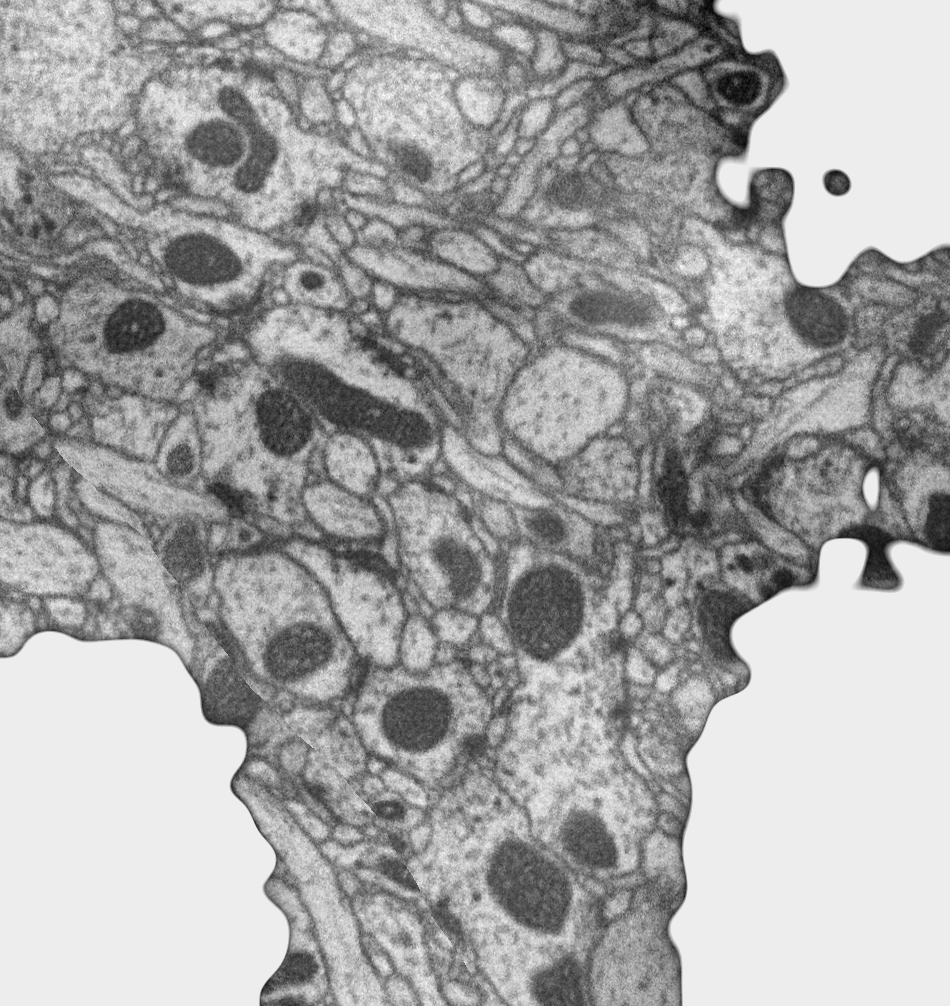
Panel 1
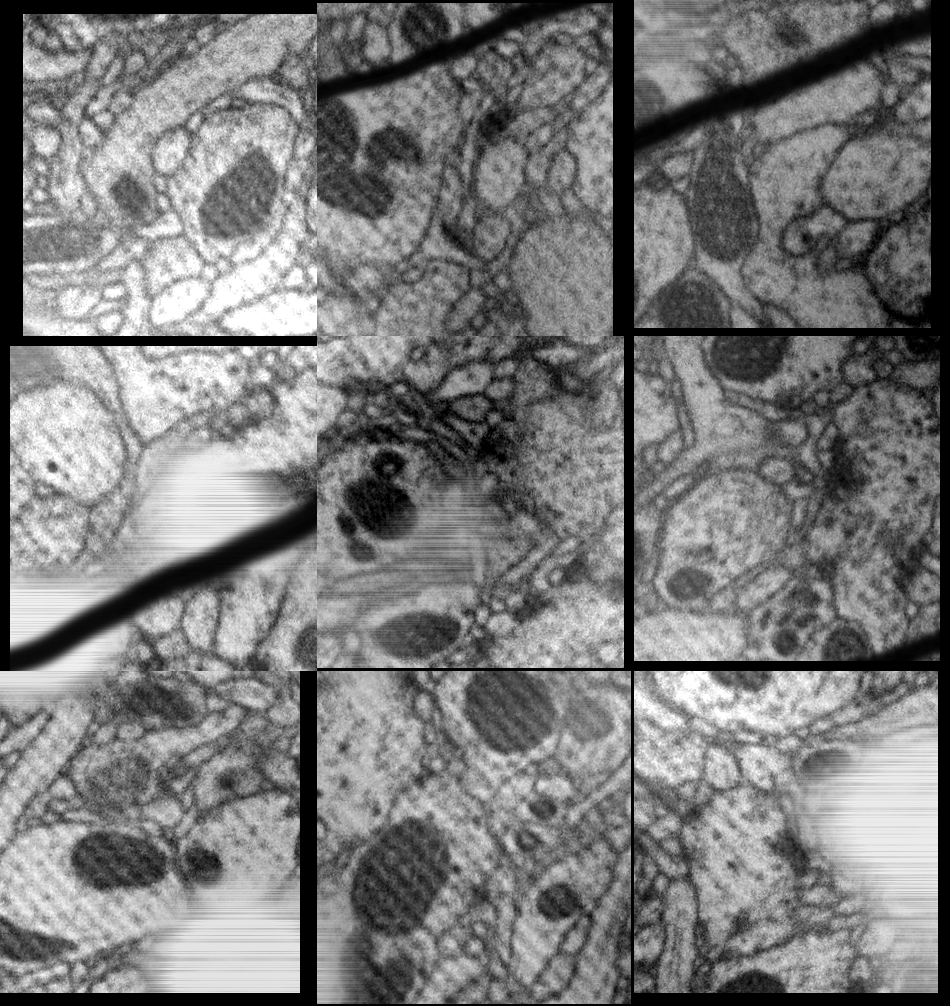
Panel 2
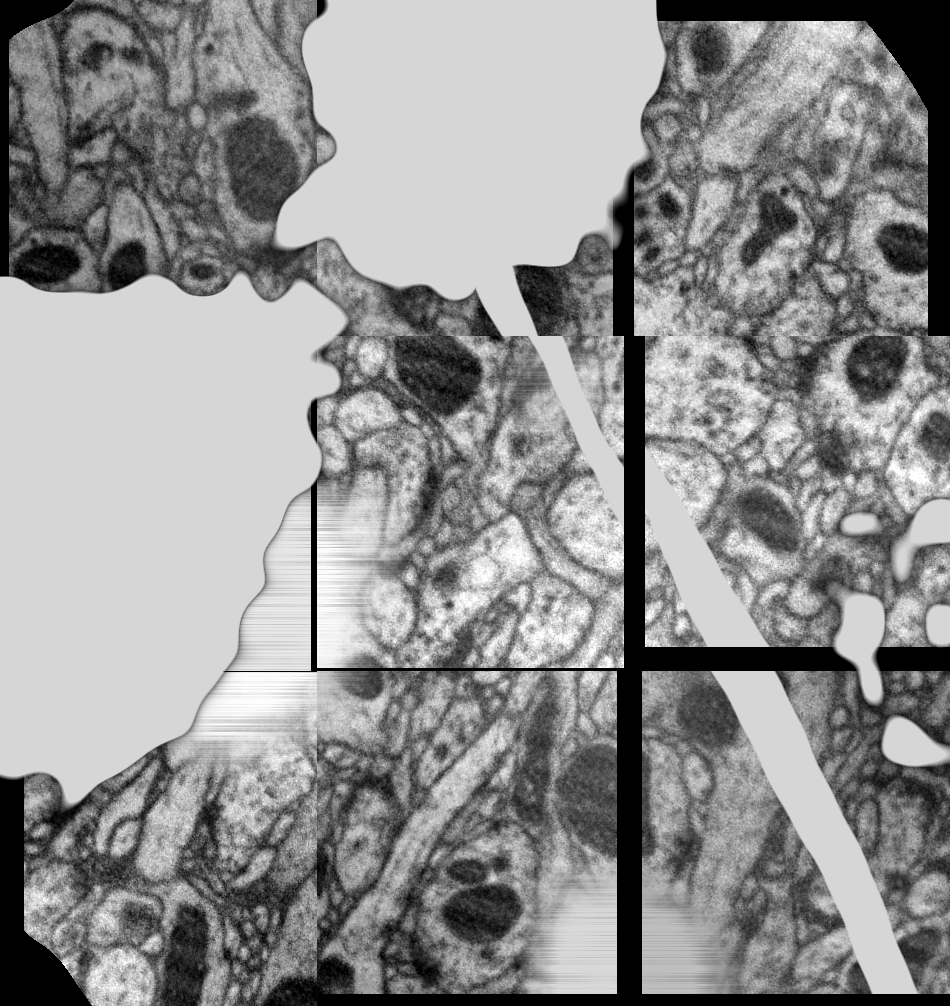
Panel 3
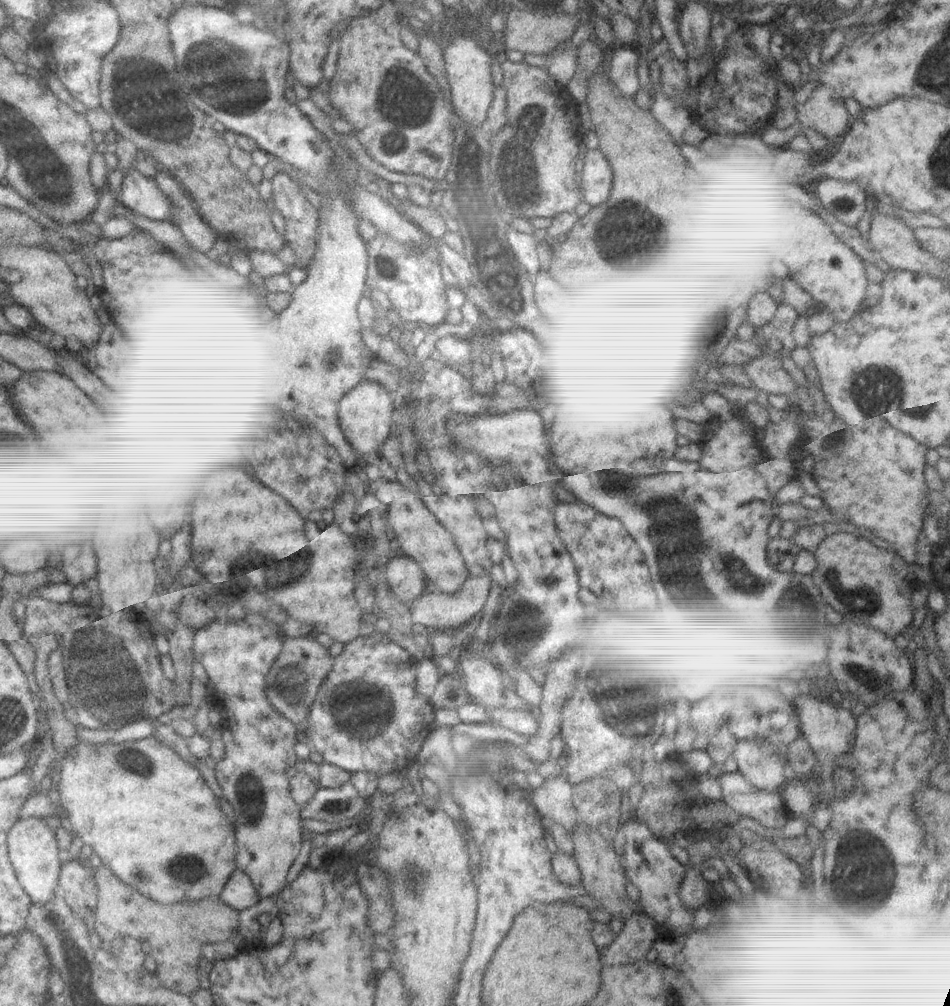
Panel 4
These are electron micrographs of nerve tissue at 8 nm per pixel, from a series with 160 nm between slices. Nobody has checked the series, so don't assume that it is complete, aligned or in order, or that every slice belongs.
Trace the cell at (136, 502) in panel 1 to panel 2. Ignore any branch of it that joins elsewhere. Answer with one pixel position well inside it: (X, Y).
(837, 96)

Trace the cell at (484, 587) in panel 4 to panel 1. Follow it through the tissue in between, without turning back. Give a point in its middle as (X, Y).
(453, 626)

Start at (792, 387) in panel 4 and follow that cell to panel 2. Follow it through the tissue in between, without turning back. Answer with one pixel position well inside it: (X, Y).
(877, 940)

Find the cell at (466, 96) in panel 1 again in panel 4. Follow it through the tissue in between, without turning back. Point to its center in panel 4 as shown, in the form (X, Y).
(596, 181)

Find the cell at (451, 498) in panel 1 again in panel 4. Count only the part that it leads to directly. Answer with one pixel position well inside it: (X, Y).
(452, 508)

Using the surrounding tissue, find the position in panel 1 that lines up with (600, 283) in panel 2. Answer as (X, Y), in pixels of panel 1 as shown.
(624, 951)

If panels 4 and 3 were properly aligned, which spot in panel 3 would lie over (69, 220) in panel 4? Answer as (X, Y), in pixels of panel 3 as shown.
(194, 909)

